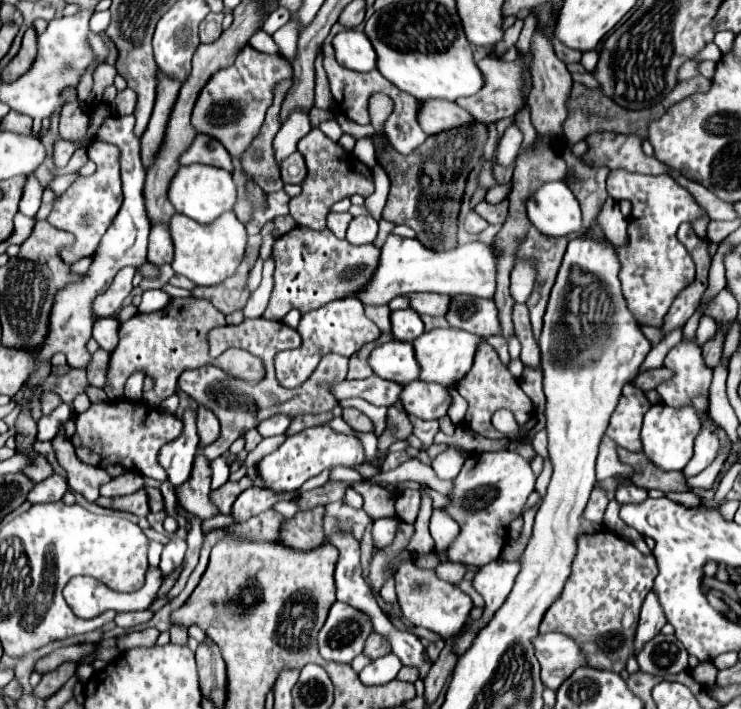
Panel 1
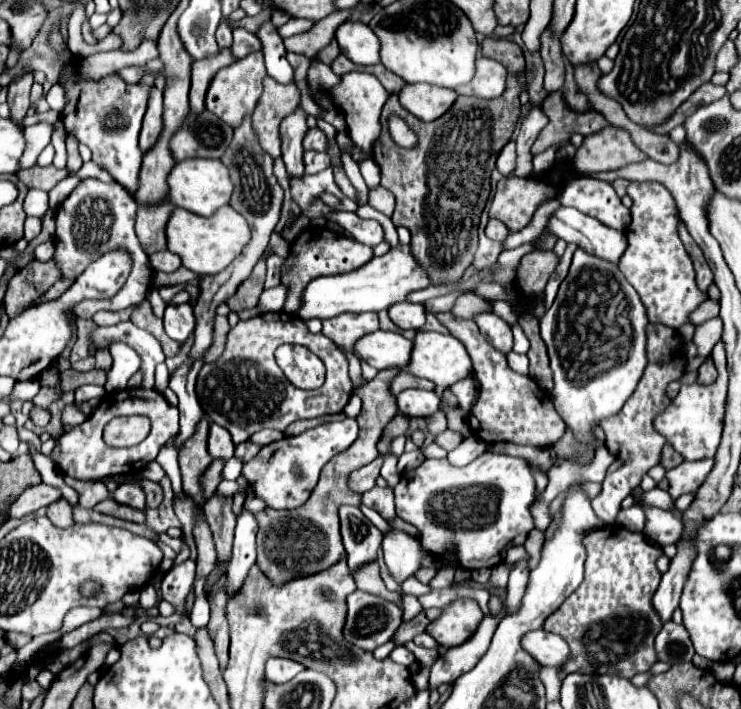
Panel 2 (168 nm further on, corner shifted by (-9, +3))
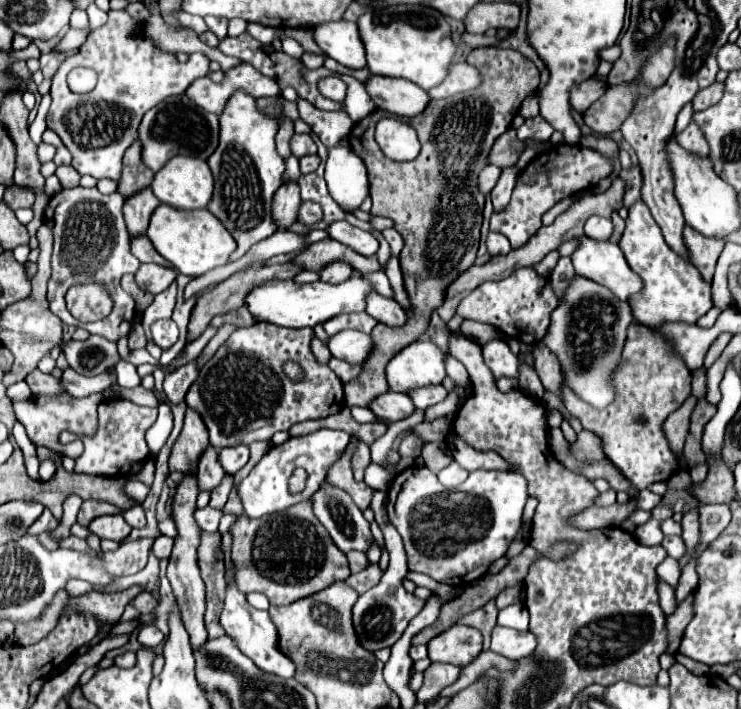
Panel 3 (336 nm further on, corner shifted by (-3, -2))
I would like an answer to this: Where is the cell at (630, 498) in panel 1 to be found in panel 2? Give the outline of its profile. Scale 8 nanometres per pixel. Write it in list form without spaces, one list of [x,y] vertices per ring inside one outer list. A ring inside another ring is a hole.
[[[639,501],[639,505],[643,507],[645,511],[645,537],[663,547],[663,545],[669,545],[669,543],[677,543],[677,539],[681,537],[683,533],[683,523],[679,519],[675,519],[669,511],[663,511],[659,507],[651,507],[643,501]]]

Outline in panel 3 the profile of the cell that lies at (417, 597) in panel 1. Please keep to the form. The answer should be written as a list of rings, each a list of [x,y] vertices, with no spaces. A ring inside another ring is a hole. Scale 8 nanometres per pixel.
[[[455,624],[449,632],[435,636],[429,642],[429,660],[455,664],[459,668],[473,662],[481,652],[481,634],[475,628]]]

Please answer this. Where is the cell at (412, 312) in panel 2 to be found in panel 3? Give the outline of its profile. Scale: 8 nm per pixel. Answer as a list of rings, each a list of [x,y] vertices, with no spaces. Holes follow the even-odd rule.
[[[373,292],[373,296],[369,296],[369,300],[365,300],[365,302],[367,302],[365,312],[383,324],[403,326],[407,320],[405,310],[393,298],[385,298],[385,296]]]

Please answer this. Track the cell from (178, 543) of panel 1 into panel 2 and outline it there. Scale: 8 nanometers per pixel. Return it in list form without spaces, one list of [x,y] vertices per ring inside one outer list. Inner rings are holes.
[[[187,559],[179,565],[173,565],[161,583],[161,597],[175,605],[177,611],[185,613],[185,597],[191,591],[195,581],[195,561]]]

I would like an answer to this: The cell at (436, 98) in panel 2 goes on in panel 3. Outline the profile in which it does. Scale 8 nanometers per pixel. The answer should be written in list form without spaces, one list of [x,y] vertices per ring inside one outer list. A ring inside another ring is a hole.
[[[371,76],[369,82],[365,82],[365,88],[377,108],[397,116],[417,116],[429,104],[427,92],[405,78]]]

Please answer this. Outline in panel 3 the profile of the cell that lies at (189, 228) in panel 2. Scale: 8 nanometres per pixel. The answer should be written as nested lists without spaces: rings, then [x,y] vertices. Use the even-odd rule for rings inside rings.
[[[159,204],[151,216],[147,236],[157,252],[169,260],[177,272],[193,278],[227,264],[231,252],[237,248],[233,236],[225,232],[225,226],[221,226],[219,220],[205,208],[201,212],[177,212],[177,208]]]

